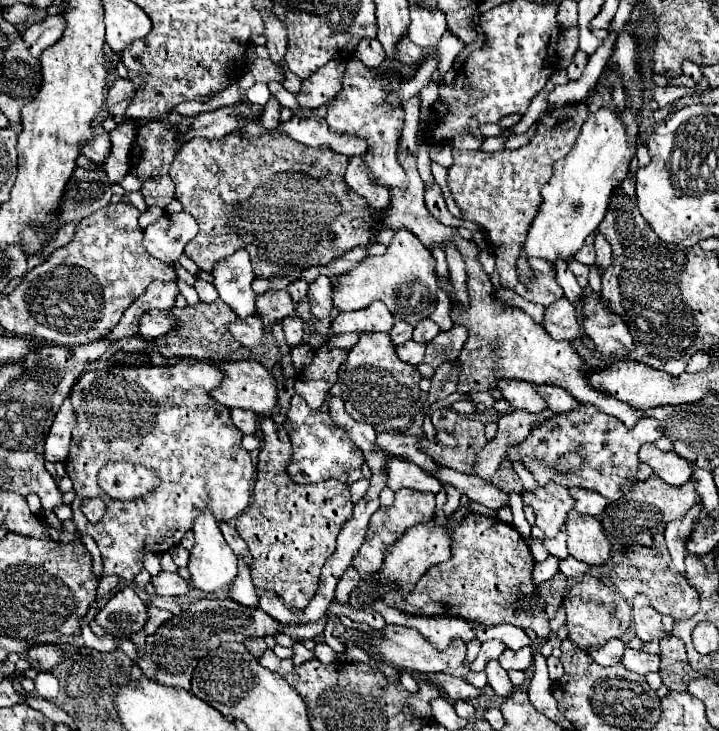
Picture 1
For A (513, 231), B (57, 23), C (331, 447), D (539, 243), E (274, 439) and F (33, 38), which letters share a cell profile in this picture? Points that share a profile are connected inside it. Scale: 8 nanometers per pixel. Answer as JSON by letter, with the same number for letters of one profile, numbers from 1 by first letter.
{"A":1,"B":2,"C":3,"D":4,"E":5,"F":2}

